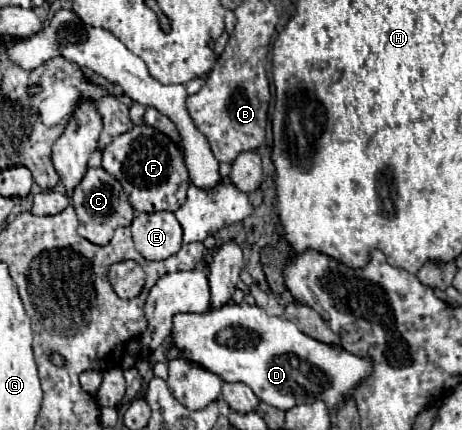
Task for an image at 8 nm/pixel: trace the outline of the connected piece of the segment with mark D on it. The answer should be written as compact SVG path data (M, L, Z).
M233 303L223 305L219 309L209 309L207 313L195 315L195 313L177 313L173 317L173 331L171 331L171 343L177 347L183 355L183 359L219 375L223 381L231 383L245 383L251 387L251 391L267 405L277 407L281 411L287 411L295 405L313 403L321 399L331 413L335 411L335 405L345 397L353 393L353 387L371 375L373 361L363 359L357 355L347 353L341 347L319 343L307 335L303 335L291 321L267 315L261 307L249 307L247 303Z

